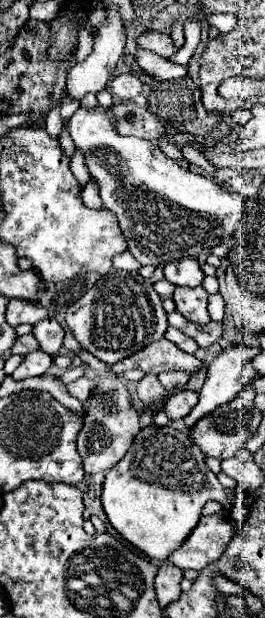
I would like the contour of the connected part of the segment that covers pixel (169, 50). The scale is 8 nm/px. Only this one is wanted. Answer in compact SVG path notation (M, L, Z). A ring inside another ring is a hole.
M144 31L144 33L138 35L138 47L146 49L146 51L152 51L152 53L164 57L164 59L168 59L170 55L176 53L176 47L174 47L174 43L168 35L150 33L150 31Z

